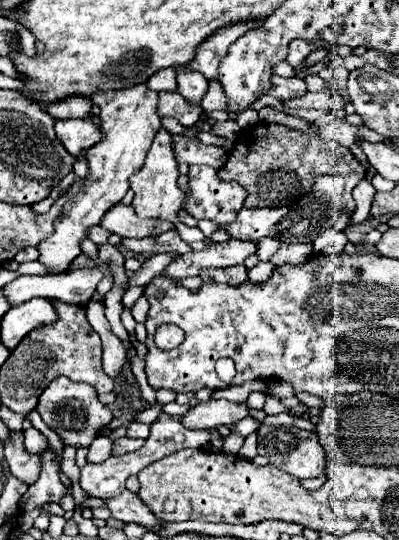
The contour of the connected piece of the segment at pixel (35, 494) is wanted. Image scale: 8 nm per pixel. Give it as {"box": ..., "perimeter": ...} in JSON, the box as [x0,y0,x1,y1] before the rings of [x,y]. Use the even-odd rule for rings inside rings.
{"box":[20,445,68,511],"perimeter":[[[48,445],[44,451],[40,451],[40,457],[44,459],[44,467],[40,471],[40,479],[30,485],[26,495],[20,499],[20,507],[24,511],[36,509],[44,503],[58,503],[62,495],[68,491],[60,481],[60,469],[56,463],[56,455],[52,447]]]}

